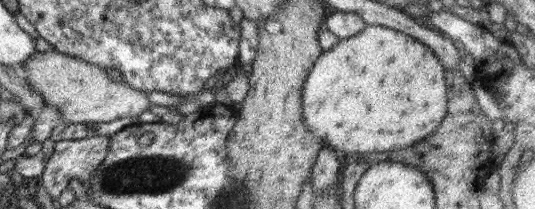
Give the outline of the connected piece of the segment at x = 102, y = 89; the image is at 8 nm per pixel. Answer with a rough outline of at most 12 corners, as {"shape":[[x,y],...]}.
{"shape":[[56,50],[19,71],[66,123],[110,123],[152,104],[105,68]]}

